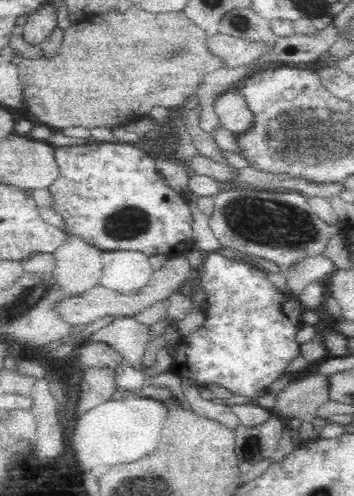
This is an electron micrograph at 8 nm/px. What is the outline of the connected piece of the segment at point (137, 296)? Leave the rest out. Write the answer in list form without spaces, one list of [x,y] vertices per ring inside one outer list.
[[[180,252],[176,256],[168,256],[168,260],[164,266],[160,266],[157,270],[152,270],[150,276],[148,276],[148,280],[140,288],[134,288],[134,290],[129,290],[128,293],[122,293],[113,288],[106,288],[99,282],[98,284],[94,284],[94,286],[90,286],[82,294],[66,300],[62,304],[62,315],[64,315],[66,321],[70,321],[72,325],[76,325],[77,329],[101,317],[116,317],[119,315],[135,316],[158,301],[167,298],[174,291],[176,284],[182,285],[184,281],[189,282],[193,275],[194,272],[188,263],[188,258],[186,258],[184,252]]]

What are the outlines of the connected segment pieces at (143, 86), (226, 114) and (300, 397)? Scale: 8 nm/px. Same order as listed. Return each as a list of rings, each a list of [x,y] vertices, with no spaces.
[[[132,1],[124,12],[114,6],[106,12],[85,15],[63,30],[56,54],[24,58],[16,65],[23,100],[38,122],[58,130],[70,126],[112,126],[128,118],[142,118],[154,106],[164,106],[172,111],[180,107],[189,94],[196,92],[197,86],[209,72],[229,63],[209,47],[208,38],[207,32],[190,20],[184,10],[154,14]]]
[[[228,90],[221,93],[215,102],[216,113],[222,121],[222,126],[238,133],[240,136],[248,134],[255,129],[254,112],[246,97],[237,90]]]
[[[318,370],[315,374],[310,374],[296,382],[291,382],[287,387],[280,388],[272,410],[287,420],[302,418],[304,422],[307,422],[307,432],[302,432],[300,440],[295,437],[294,446],[302,440],[310,441],[311,438],[316,439],[319,436],[318,432],[312,429],[311,421],[315,418],[318,408],[324,402],[331,400],[331,376]]]

